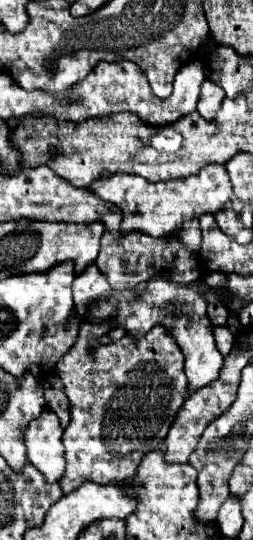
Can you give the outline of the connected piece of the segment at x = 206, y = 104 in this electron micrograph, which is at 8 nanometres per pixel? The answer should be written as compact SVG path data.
M205 80L201 84L201 98L197 104L197 112L207 120L215 118L215 112L221 108L221 98L223 98L221 86L215 84L213 80Z

